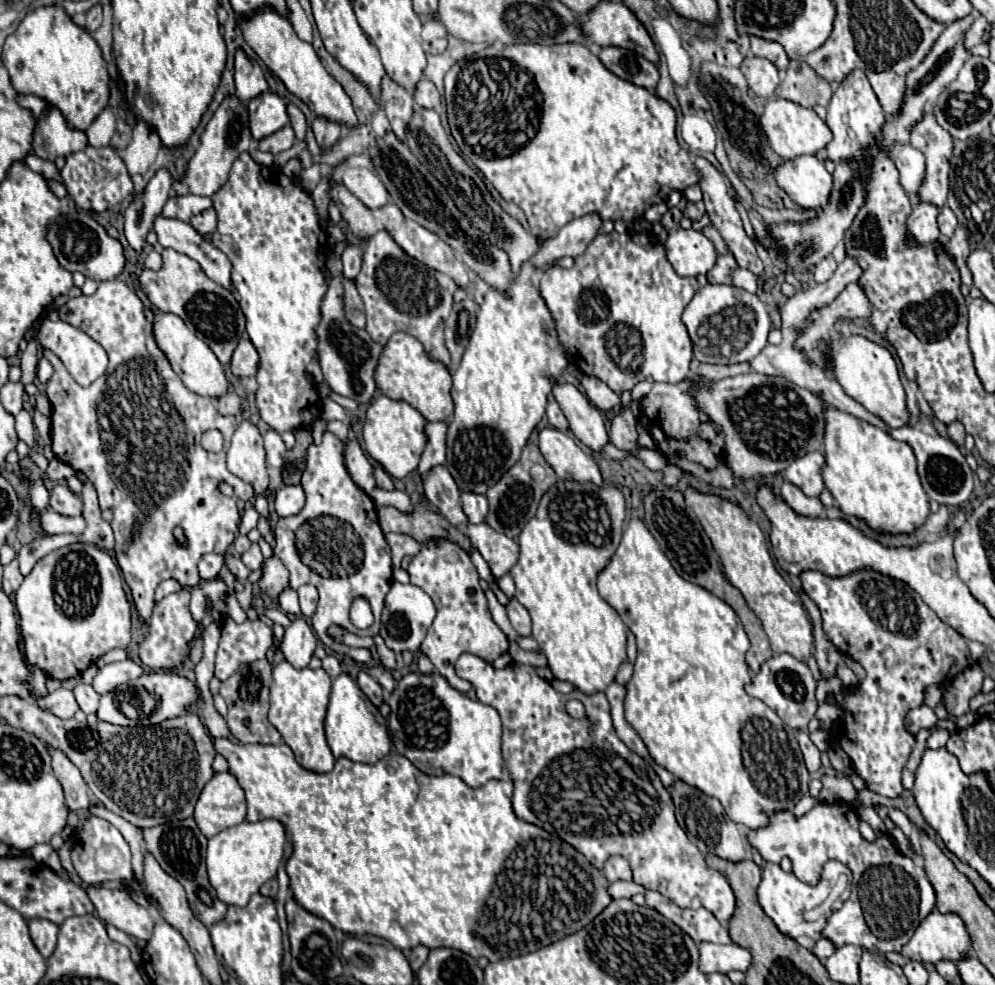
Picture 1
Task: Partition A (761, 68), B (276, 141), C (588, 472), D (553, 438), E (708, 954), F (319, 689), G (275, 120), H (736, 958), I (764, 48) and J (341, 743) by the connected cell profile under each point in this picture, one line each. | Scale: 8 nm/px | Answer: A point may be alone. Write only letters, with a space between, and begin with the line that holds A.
A
B
C D
E H
F
G
I
J

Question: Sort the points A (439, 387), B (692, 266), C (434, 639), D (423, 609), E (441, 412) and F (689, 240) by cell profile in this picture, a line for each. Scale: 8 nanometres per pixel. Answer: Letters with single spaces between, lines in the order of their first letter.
A E
B F
C
D

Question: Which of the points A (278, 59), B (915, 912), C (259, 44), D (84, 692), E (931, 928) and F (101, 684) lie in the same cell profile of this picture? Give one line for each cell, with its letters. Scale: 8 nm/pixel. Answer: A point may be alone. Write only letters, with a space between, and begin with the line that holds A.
A C
B
D
E
F

